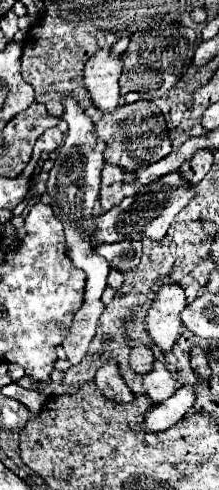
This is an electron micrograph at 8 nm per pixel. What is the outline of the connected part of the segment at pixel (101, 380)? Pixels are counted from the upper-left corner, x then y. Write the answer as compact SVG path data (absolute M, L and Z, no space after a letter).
M111 360L107 362L103 368L97 370L95 374L95 384L97 388L113 402L119 402L119 404L125 404L125 402L133 402L135 396L133 392L125 386L119 370L117 370L117 362Z

